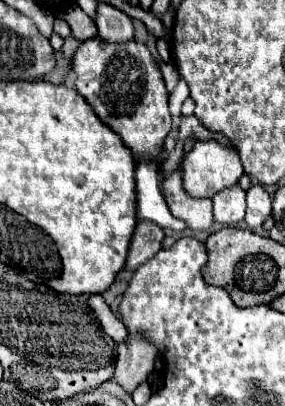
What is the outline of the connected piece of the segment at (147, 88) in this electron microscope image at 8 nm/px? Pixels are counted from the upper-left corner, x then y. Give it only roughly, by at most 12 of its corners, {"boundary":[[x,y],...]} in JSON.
{"boundary":[[84,41],[76,89],[154,163],[168,91],[146,45]]}

